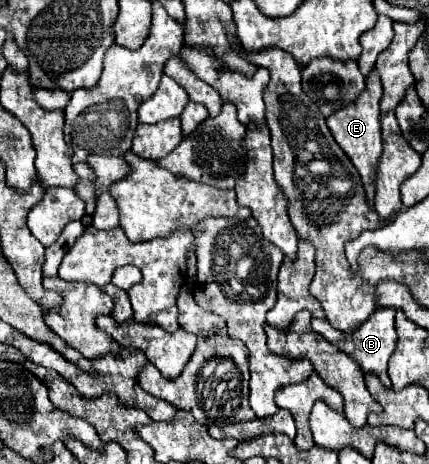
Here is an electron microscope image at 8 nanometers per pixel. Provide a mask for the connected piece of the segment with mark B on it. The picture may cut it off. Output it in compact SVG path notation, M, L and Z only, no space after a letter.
M378 308L376 312L372 312L372 316L360 324L354 332L342 332L342 330L336 330L328 324L328 320L322 320L322 318L312 318L312 330L322 334L330 344L334 344L336 348L340 348L342 352L346 352L348 356L352 356L364 372L376 372L378 378L382 380L382 384L386 388L392 388L390 386L390 378L388 378L388 360L396 348L396 328L394 328L394 314L396 310L394 308Z

